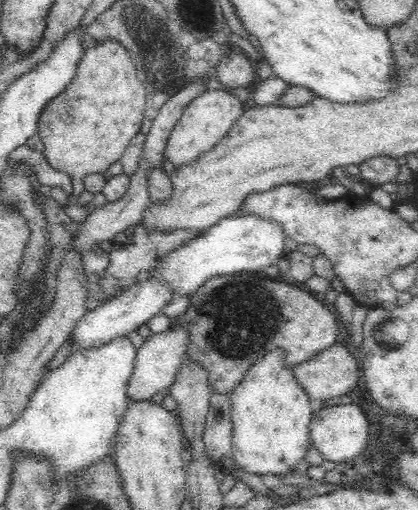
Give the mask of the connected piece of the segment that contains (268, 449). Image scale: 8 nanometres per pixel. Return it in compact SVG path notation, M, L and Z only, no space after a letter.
M274 348L267 354L264 354L257 362L249 367L249 370L243 375L243 380L237 383L237 386L233 388L233 391L229 394L231 398L231 411L232 411L232 463L239 465L244 471L251 474L263 476L265 474L273 474L279 476L280 474L287 474L292 472L295 466L299 466L299 462L306 457L306 451L310 447L310 438L308 437L308 431L310 430L311 418L313 418L315 412L310 406L310 399L306 394L306 391L301 387L293 375L292 367L285 365L285 351L283 349Z

